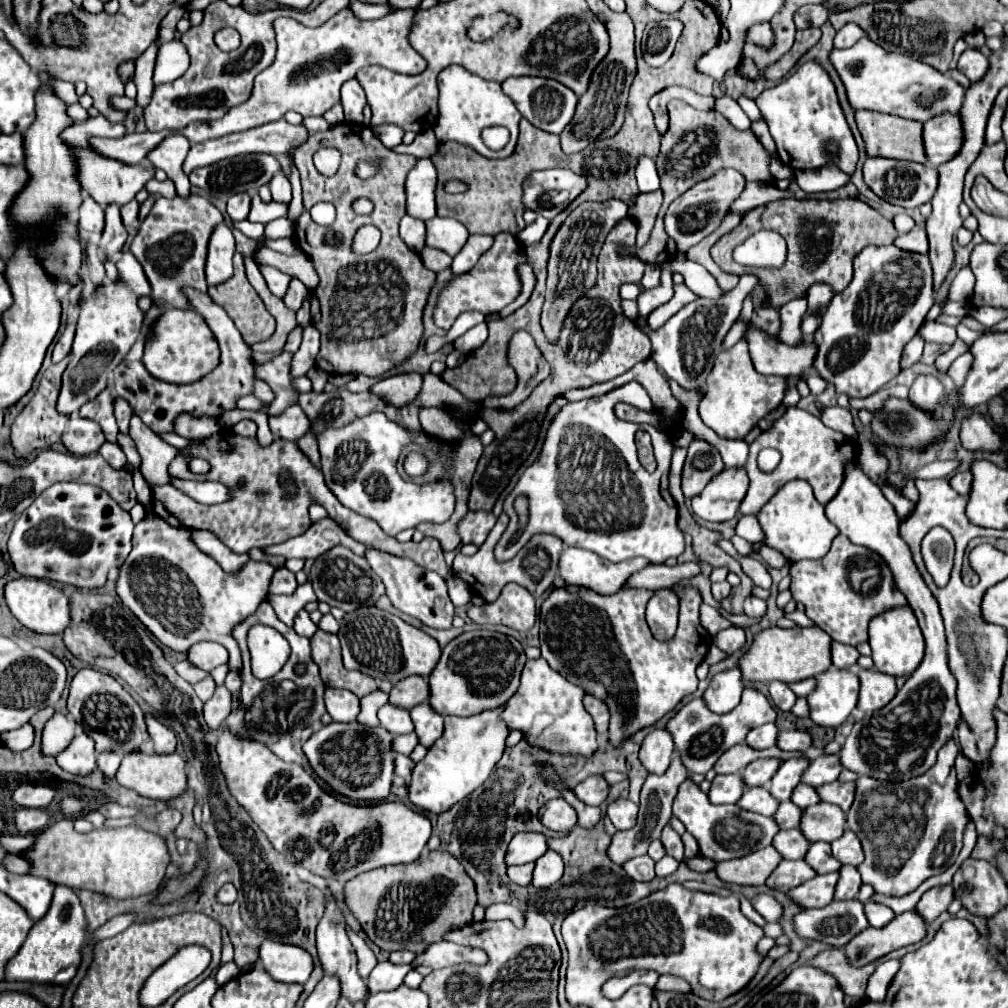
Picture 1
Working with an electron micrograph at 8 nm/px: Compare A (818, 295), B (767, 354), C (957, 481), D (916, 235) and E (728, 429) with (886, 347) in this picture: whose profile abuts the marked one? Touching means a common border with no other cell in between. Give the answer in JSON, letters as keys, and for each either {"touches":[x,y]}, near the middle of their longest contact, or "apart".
{"A":{"touches":[826,306]},"B":{"touches":[815,351]},"C":"apart","D":{"touches":[909,250]},"E":"apart"}

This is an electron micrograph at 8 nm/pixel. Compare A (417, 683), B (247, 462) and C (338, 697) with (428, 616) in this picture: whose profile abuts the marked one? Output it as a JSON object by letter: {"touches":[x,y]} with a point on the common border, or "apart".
{"A":"apart","B":{"touches":[406,558]},"C":"apart"}

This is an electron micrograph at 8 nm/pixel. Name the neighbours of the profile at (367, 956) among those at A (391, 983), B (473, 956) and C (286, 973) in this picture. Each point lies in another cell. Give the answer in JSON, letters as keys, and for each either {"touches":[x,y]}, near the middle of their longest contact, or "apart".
{"A":{"touches":[371,970]},"B":"apart","C":"apart"}

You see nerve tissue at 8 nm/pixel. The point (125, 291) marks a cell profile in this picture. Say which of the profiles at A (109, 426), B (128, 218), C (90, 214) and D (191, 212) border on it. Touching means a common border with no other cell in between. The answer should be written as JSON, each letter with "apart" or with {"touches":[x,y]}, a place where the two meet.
{"A":{"touches":[91,399]},"B":"apart","C":"apart","D":{"touches":[142,269]}}

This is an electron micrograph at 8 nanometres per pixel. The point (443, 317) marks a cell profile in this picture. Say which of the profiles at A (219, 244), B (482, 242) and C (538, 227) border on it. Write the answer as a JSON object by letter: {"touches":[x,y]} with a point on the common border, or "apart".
{"A":"apart","B":{"touches":[477,261]},"C":{"touches":[518,242]}}

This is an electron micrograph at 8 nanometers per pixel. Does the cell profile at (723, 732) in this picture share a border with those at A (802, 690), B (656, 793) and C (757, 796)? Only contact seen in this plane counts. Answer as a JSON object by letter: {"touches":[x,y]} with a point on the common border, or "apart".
{"A":"apart","B":{"touches":[682,763]},"C":"apart"}

